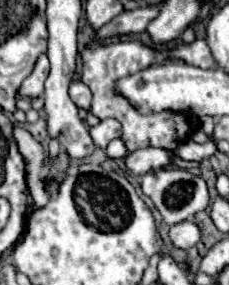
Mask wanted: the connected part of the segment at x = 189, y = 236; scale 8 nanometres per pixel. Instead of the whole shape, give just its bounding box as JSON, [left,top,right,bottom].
[170,221,200,249]

